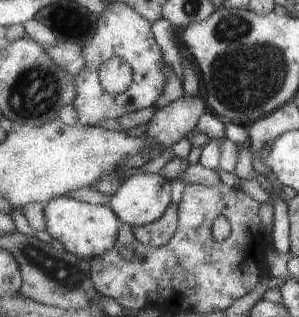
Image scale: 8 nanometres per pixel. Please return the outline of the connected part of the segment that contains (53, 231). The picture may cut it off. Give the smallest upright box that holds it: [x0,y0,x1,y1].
[45,196,124,259]

